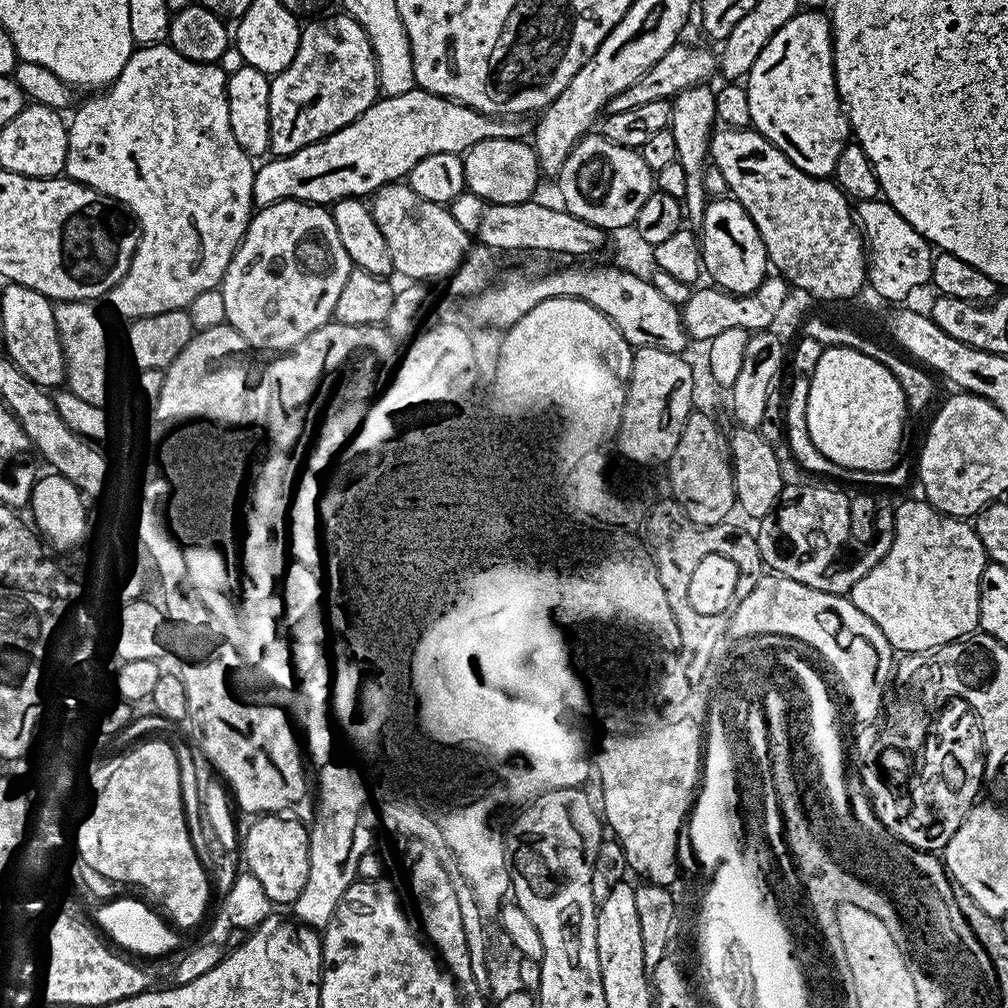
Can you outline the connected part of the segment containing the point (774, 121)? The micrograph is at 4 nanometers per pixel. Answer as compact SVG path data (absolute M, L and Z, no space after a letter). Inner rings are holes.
M801 10L785 22L766 42L758 62L748 71L746 87L750 98L751 127L760 132L798 170L811 176L828 178L836 171L838 154L850 143L850 129L834 78L834 58L832 57L832 22L823 11Z

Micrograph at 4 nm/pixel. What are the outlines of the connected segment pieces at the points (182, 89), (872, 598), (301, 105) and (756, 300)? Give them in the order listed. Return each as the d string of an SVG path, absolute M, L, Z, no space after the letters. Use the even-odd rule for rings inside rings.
M167 43L149 44L147 46L140 46L133 51L132 57L126 62L126 66L122 66L122 70L118 74L118 78L112 81L103 89L101 96L96 96L93 100L88 100L76 113L73 114L72 120L70 116L70 123L68 124L68 145L66 146L66 162L64 163L63 175L67 179L78 182L79 184L87 184L89 188L93 188L96 192L101 192L104 196L115 200L117 204L123 206L130 213L137 229L138 239L136 241L136 249L132 255L130 266L126 270L126 274L116 286L108 291L106 303L113 308L120 316L125 316L125 321L131 322L138 318L150 318L150 314L166 314L170 310L178 310L179 308L187 309L190 302L194 302L194 298L198 298L198 294L203 294L206 290L211 288L219 288L220 281L223 280L226 270L230 266L230 262L234 258L234 254L238 250L238 246L242 242L242 238L248 229L248 223L252 221L254 215L254 205L252 203L252 194L254 192L254 178L256 177L256 168L254 167L253 157L246 154L246 150L242 150L242 146L238 146L238 138L234 138L234 130L230 130L230 106L228 105L228 76L226 72L220 69L219 63L215 64L199 64L190 58L186 58L182 54L178 54Z
M923 498L904 500L895 505L896 533L886 554L853 586L850 599L866 618L873 620L886 634L888 643L897 653L931 653L955 640L973 635L980 623L980 579L984 573L986 557L975 527L967 519L947 516Z
M328 16L312 18L300 29L298 50L281 72L275 73L270 80L270 142L268 147L273 157L289 156L324 136L342 130L354 118L361 116L378 98L381 91L376 56L366 30L352 16Z
M769 274L750 294L735 296L733 292L726 292L722 288L707 286L691 289L689 298L680 308L680 317L684 328L688 331L689 341L696 339L714 339L725 330L746 330L748 333L762 332L773 327L772 323L780 316L784 303L788 300L790 285L783 276Z

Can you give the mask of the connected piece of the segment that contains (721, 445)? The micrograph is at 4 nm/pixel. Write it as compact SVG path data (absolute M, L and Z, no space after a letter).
M693 411L686 420L679 444L675 447L674 454L668 460L666 471L670 476L673 499L683 503L684 509L692 522L708 527L718 525L731 517L730 512L736 508L736 487L733 482L733 472L730 459L729 441L711 414Z

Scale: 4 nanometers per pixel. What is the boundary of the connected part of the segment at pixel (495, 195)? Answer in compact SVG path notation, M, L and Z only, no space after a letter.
M527 139L483 140L463 153L463 158L467 191L481 196L483 200L499 204L517 204L537 195L536 187L539 186L540 180L542 181L540 160L536 156L535 147Z

